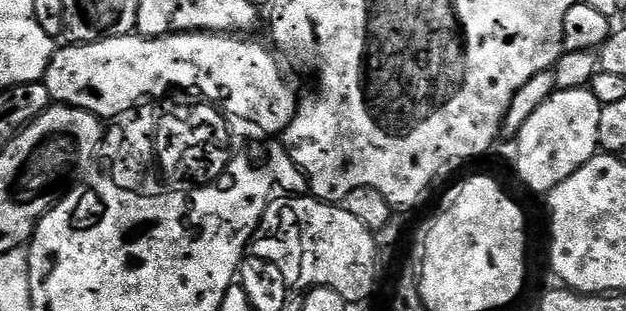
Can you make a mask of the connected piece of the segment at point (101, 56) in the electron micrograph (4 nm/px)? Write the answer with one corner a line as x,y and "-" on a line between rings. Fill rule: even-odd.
183,31
153,37
131,33
95,43
59,46
44,82
55,104
79,107
103,121
130,115
135,104
156,99
169,87
199,91
206,95
207,104
229,105
230,112
246,115
246,125
253,125
263,135
278,137
294,120
300,99
286,84
274,60
275,52
250,38
254,37
212,31

